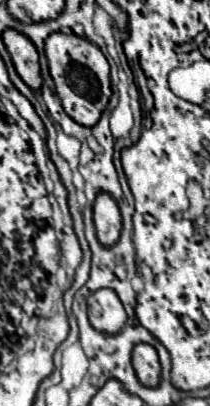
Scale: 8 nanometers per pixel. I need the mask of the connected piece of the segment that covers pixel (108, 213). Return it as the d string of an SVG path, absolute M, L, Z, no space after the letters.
M99 194L93 204L93 224L97 232L97 240L111 248L119 240L121 232L121 214L115 200L109 194Z

